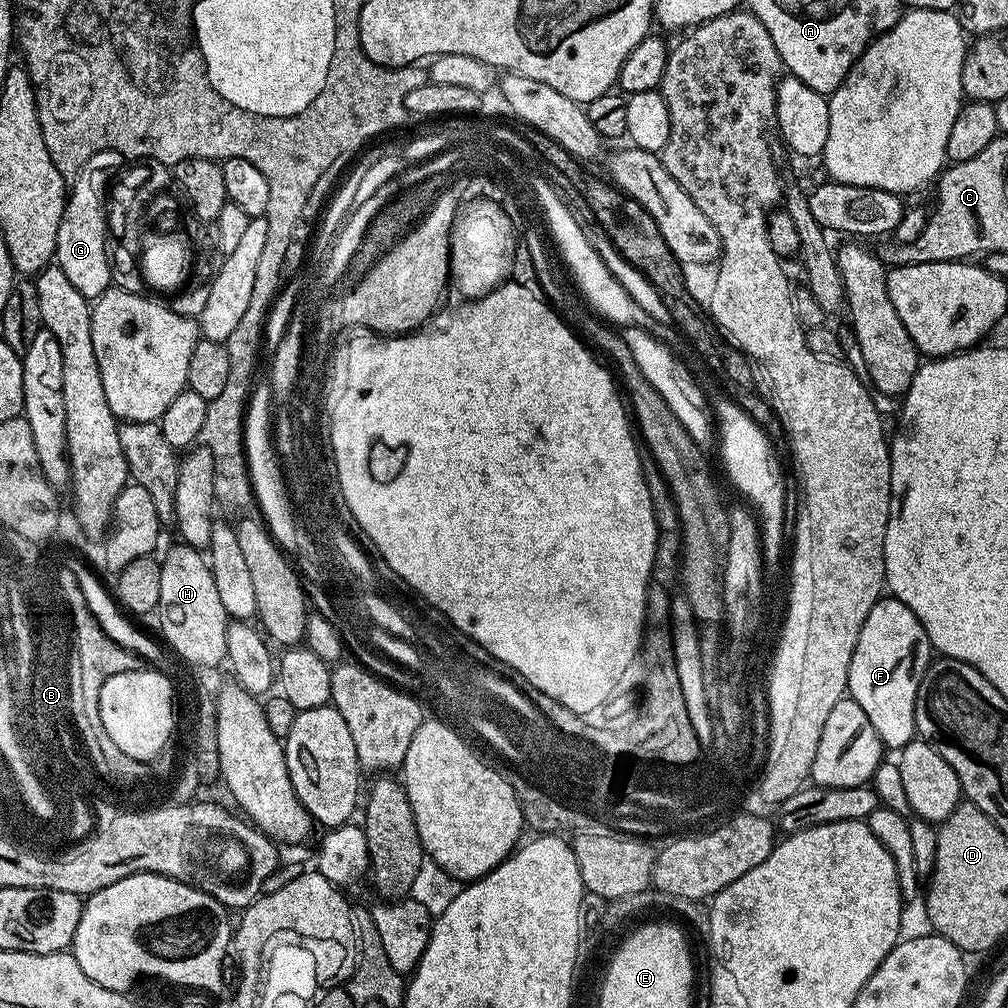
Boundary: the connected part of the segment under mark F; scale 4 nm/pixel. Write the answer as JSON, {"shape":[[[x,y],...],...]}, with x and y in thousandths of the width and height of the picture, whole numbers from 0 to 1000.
{"shape":[[[875,593],[863,609],[859,609],[859,617],[843,653],[839,687],[843,693],[855,700],[878,743],[898,742],[910,729],[909,689],[919,662],[917,646],[922,643],[911,613],[893,595]]]}

